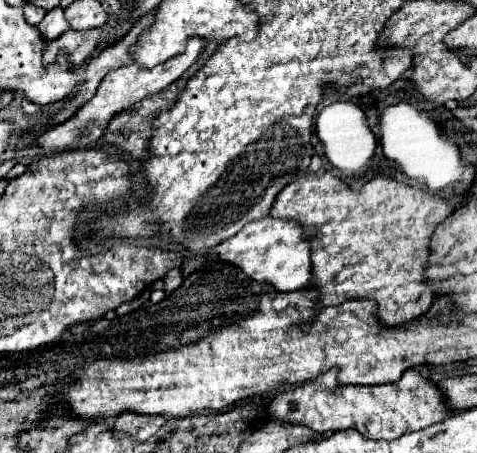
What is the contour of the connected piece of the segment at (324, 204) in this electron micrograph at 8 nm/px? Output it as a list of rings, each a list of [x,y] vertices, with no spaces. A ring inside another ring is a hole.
[[[332,173],[324,175],[304,175],[292,181],[274,201],[272,215],[276,217],[290,217],[298,219],[300,225],[314,231],[314,245],[312,245],[312,283],[320,289],[318,305],[340,305],[344,299],[350,297],[372,297],[378,303],[378,319],[388,325],[402,325],[408,323],[422,313],[428,311],[436,293],[432,285],[426,281],[426,265],[430,257],[430,237],[434,229],[454,211],[454,207],[438,197],[430,195],[422,189],[404,185],[396,179],[374,175],[368,179],[362,189],[354,191],[348,183],[334,177]]]

